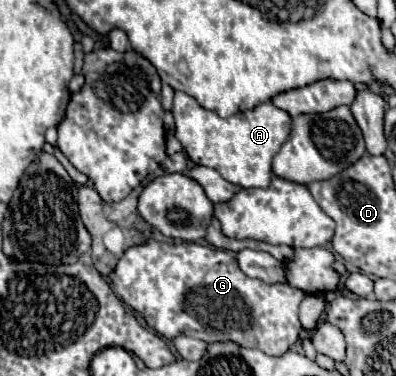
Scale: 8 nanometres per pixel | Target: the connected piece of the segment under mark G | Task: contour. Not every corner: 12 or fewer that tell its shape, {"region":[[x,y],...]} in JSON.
{"region":[[129,247],[113,293],[161,337],[283,355],[307,295],[231,251]]}

